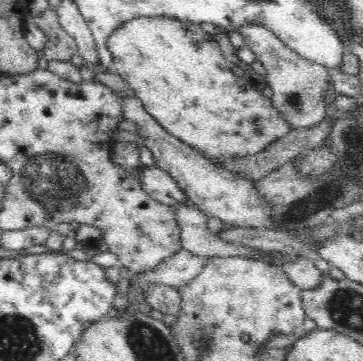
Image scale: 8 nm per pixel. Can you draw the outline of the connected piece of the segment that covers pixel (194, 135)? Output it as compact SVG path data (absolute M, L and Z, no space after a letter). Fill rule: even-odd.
M165 16L139 17L116 27L107 47L114 59L115 71L130 85L147 113L173 137L199 150L210 160L257 155L292 129L287 119L273 106L271 97L263 95L254 88L249 77L223 61L219 43L215 37L205 33L200 24Z

